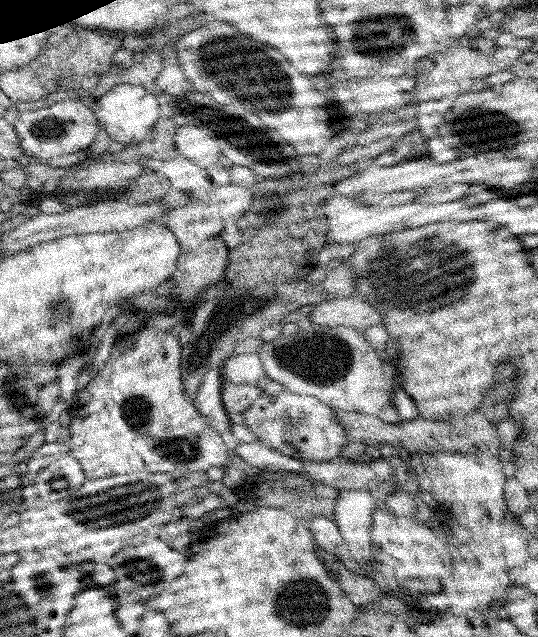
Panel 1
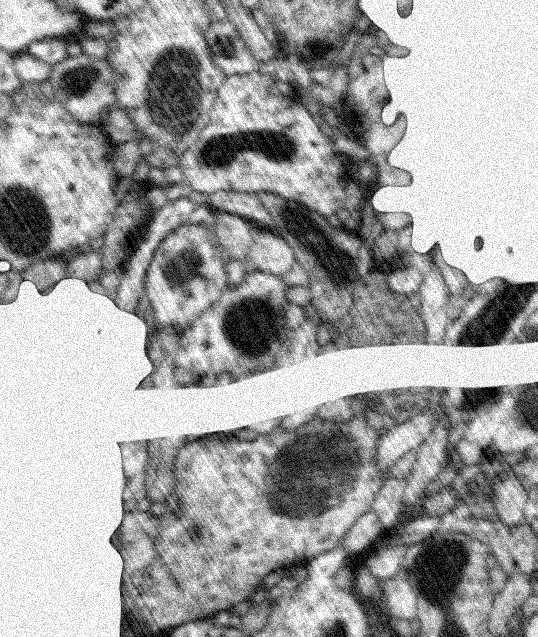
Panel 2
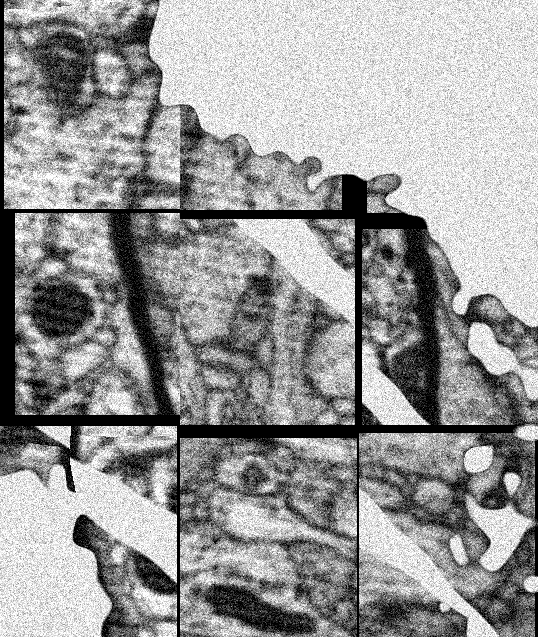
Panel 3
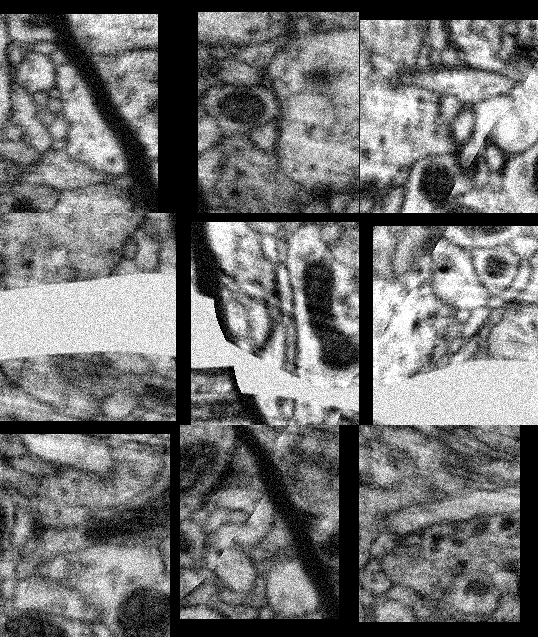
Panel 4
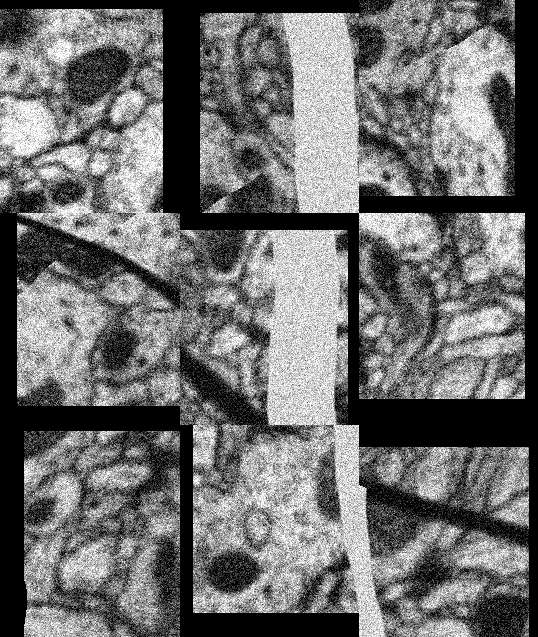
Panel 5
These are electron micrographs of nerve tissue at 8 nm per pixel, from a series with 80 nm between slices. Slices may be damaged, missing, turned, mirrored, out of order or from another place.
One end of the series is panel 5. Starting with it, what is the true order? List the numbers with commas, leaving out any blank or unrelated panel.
5, 2, 1, 4, 3

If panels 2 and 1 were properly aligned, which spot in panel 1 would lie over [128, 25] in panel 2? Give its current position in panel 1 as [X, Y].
[74, 559]

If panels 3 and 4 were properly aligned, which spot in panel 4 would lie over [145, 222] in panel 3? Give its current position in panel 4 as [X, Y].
[95, 373]

